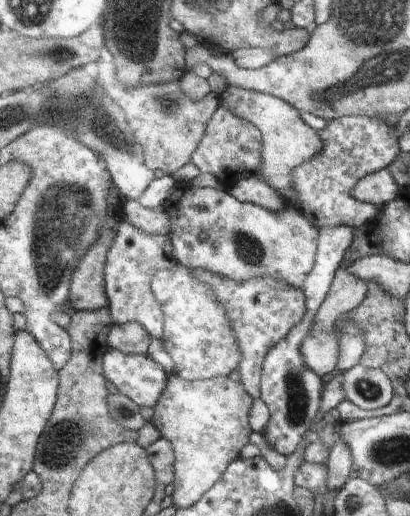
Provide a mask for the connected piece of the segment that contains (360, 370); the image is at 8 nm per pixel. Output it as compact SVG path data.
M357 364L342 374L346 400L363 410L385 407L394 397L393 381L380 368Z

